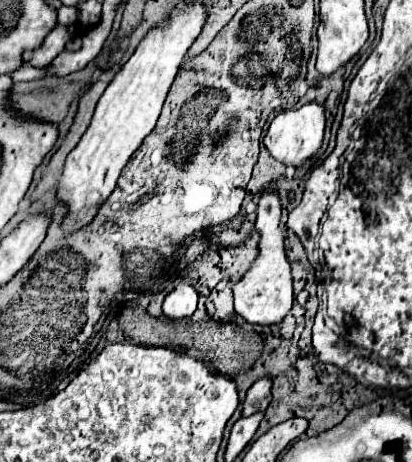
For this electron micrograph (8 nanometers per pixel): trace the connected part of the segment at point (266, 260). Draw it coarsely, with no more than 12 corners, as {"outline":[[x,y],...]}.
{"outline":[[280,201],[258,203],[260,257],[234,285],[234,311],[276,325],[292,309]]}

